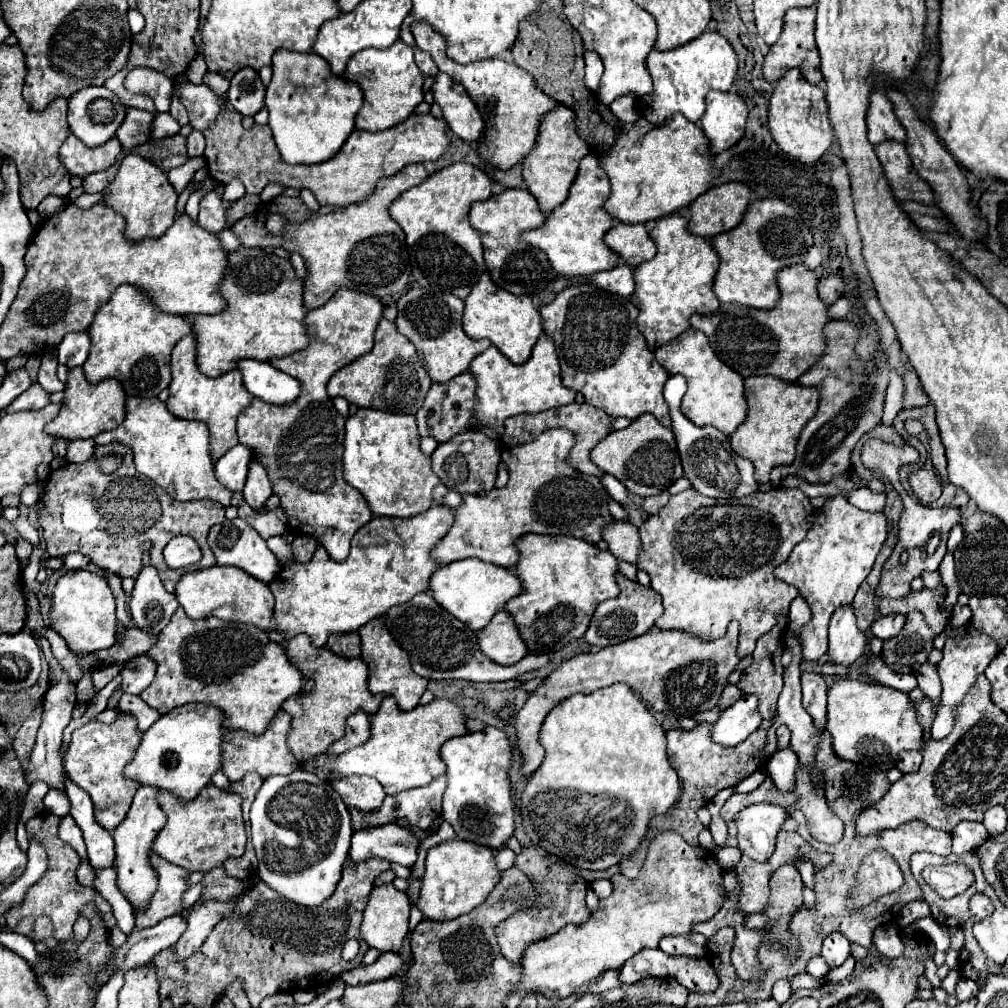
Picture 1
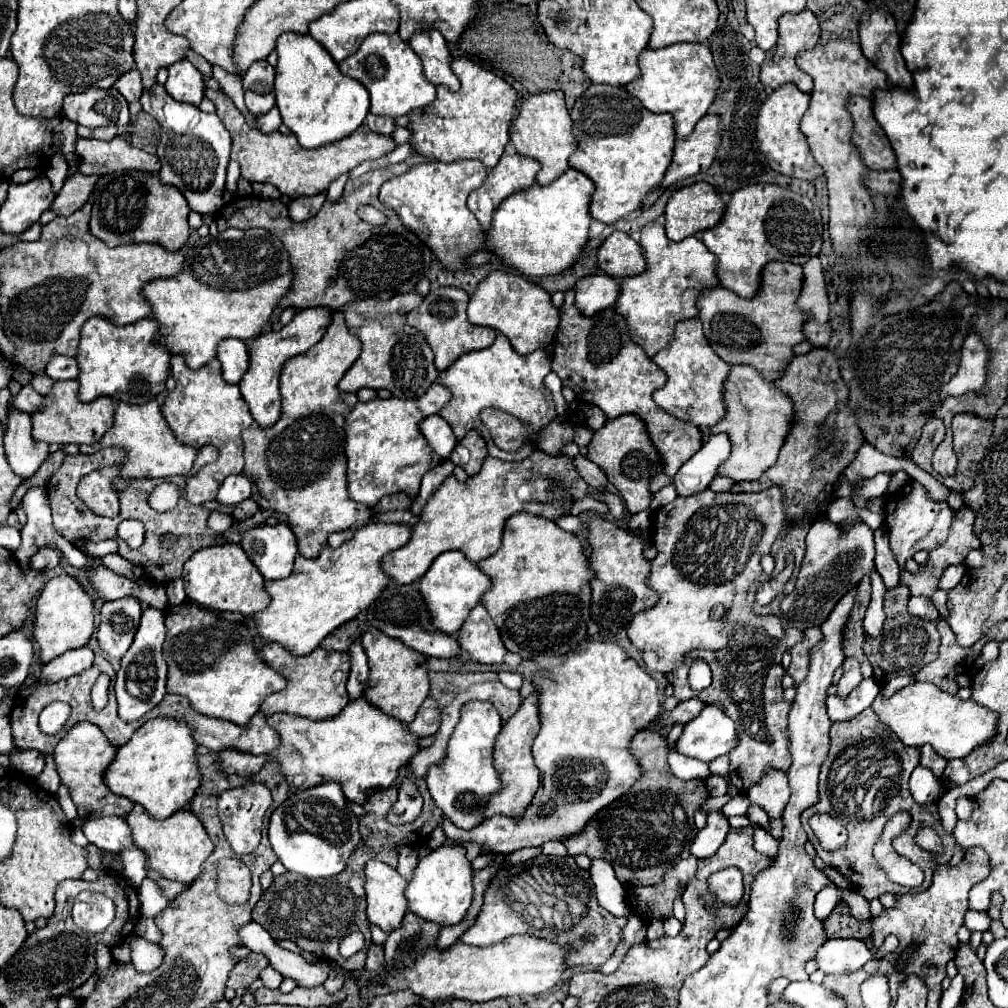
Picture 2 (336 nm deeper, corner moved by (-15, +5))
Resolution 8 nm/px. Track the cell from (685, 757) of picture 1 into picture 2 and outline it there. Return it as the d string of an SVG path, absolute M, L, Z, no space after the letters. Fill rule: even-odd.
M655 726L635 734L631 752L643 766L641 780L625 796L601 810L607 814L593 816L591 824L587 824L579 836L571 836L571 842L565 842L571 856L585 854L589 860L605 860L613 866L619 882L625 886L639 886L657 884L667 868L673 868L679 860L691 854L689 848L697 834L693 812L703 806L709 792L703 788L701 780L683 782L675 776L669 776L669 750L667 734ZM673 800L685 810L685 814L673 812Z

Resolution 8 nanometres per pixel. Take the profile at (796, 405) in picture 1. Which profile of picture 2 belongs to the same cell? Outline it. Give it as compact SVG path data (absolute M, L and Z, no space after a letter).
M747 366L731 368L723 394L727 414L723 422L711 428L711 432L725 432L731 438L731 456L723 468L719 468L719 476L729 476L737 482L757 480L767 468L775 464L779 448L787 440L795 416L793 402L773 382L767 382L759 370Z

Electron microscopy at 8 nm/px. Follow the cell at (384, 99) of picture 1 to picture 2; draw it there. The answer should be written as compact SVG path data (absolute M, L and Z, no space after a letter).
M371 34L363 40L359 52L339 64L339 70L355 80L359 80L371 96L371 112L377 116L391 116L399 118L409 114L415 108L429 106L435 96L437 88L425 80L421 58L415 50L399 40L399 34Z

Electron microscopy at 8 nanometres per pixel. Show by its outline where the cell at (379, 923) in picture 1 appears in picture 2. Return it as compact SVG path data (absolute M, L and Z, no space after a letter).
M379 860L367 862L365 876L367 876L365 894L369 922L389 934L399 928L407 912L405 900L407 880L395 868Z

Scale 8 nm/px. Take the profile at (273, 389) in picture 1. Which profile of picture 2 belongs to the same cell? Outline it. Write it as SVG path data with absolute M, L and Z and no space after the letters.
M229 338L217 348L217 360L223 366L223 378L229 384L239 384L249 368L249 348L243 340Z

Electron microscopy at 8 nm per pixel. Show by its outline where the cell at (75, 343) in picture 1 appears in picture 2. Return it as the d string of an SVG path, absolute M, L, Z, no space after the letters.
M53 356L51 362L45 368L45 374L51 376L53 380L69 380L79 376L79 366L75 358L69 356Z

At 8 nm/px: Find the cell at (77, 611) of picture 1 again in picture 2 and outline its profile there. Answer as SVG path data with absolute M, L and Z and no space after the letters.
M69 574L53 576L45 586L37 600L37 616L33 636L39 644L41 664L47 664L55 656L61 656L67 650L83 648L91 640L95 632L95 604L91 594Z

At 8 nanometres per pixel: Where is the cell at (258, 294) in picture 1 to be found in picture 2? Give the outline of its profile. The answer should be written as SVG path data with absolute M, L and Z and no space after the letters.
M227 228L217 236L199 238L193 248L189 246L181 274L145 284L143 296L161 324L163 344L173 354L183 354L191 370L199 370L217 358L217 346L223 340L251 340L263 334L291 282L293 268L277 236L263 228Z

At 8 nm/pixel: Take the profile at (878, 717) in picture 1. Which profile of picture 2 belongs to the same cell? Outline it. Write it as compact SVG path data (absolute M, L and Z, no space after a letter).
M913 682L897 690L889 698L877 694L871 708L877 714L879 722L885 724L891 732L895 732L903 744L915 748L931 744L935 752L947 760L963 758L971 750L975 750L975 746L983 744L985 740L991 740L991 734L995 734L997 724L995 712L989 712L973 700L961 700L957 696L951 696L931 682Z

